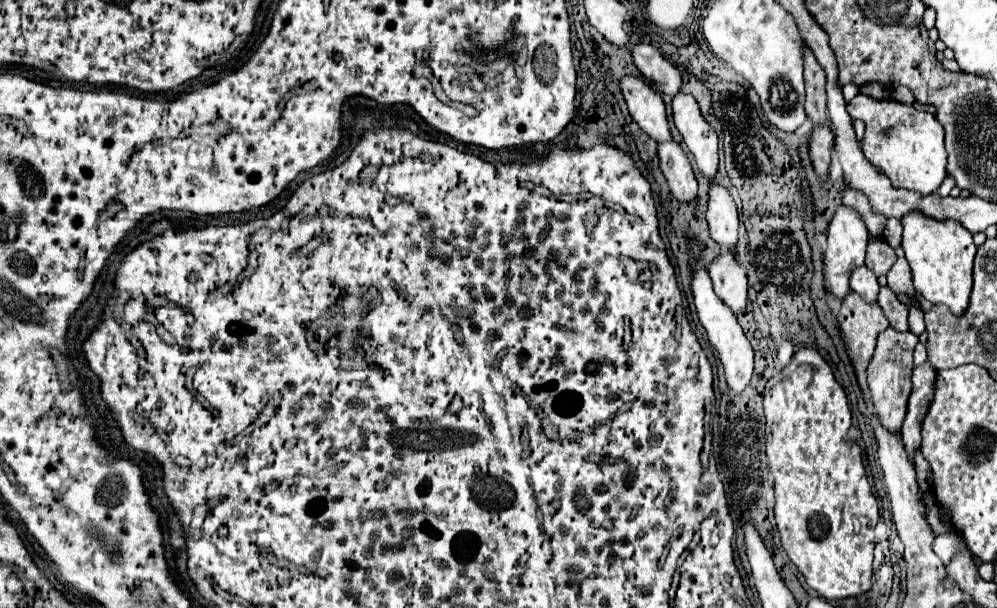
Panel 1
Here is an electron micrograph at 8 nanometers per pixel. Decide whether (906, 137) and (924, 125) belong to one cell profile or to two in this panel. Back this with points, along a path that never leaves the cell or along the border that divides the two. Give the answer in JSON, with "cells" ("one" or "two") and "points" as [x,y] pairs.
{"cells":"one","points":[[920,138]]}

